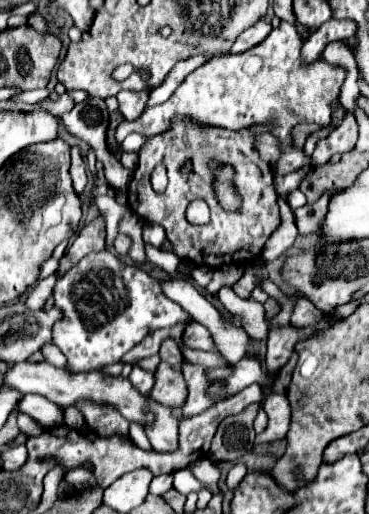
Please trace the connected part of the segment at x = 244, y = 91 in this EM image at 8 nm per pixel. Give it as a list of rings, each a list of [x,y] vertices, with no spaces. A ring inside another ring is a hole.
[[[281,22],[277,28],[271,30],[271,34],[261,44],[253,46],[251,50],[245,50],[241,54],[229,54],[223,58],[211,58],[209,62],[193,70],[167,102],[147,108],[133,122],[123,120],[115,130],[115,140],[121,144],[125,136],[131,132],[143,136],[163,132],[169,128],[173,116],[179,118],[191,116],[193,120],[205,126],[223,126],[231,130],[239,130],[259,122],[275,122],[277,128],[273,130],[273,136],[279,136],[283,144],[283,154],[275,166],[275,172],[287,174],[309,164],[309,158],[305,158],[303,150],[291,148],[289,132],[297,122],[317,122],[321,126],[329,124],[331,120],[329,102],[339,98],[347,70],[343,66],[329,64],[323,58],[307,64],[301,56],[301,46],[303,38],[297,32],[297,28],[289,22]],[[291,66],[297,66],[297,72],[291,74]],[[309,66],[315,70],[311,72],[311,78]]]

